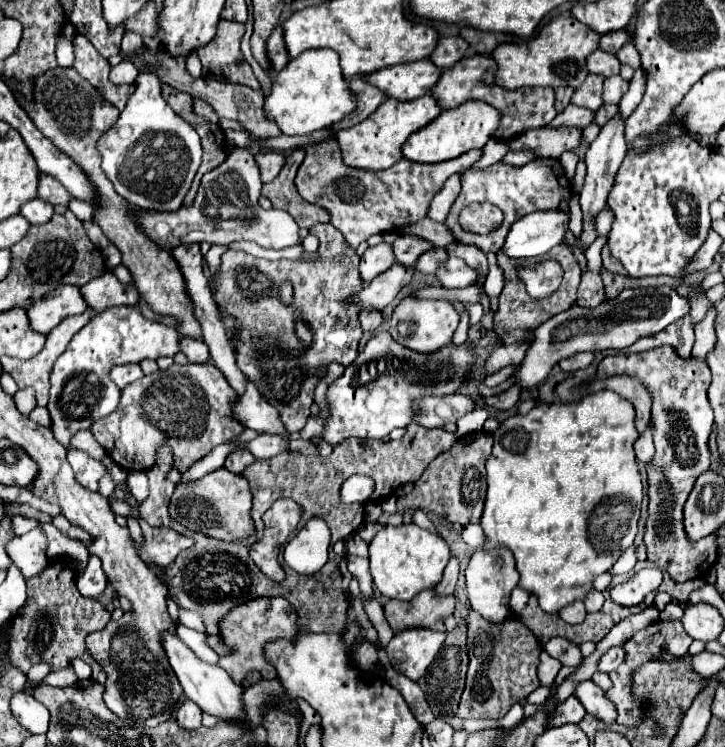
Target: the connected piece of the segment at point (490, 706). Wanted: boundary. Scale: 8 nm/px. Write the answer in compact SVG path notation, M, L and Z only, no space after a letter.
M469 609L465 621L469 641L469 669L457 717L501 719L513 703L521 701L541 685L537 677L541 645L515 613L509 613L503 623L491 623L477 611Z

